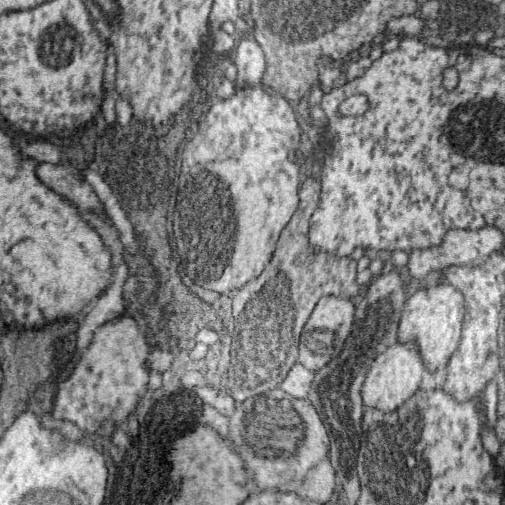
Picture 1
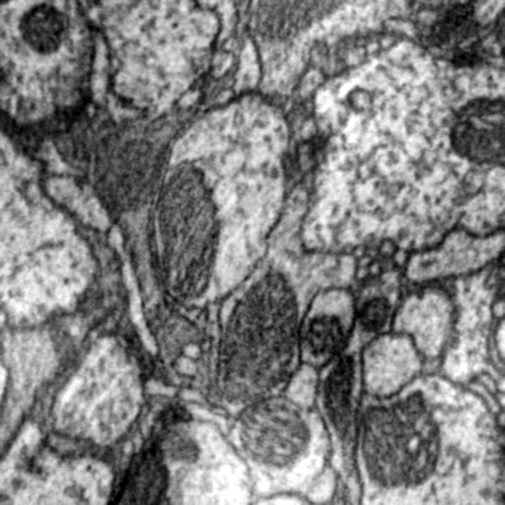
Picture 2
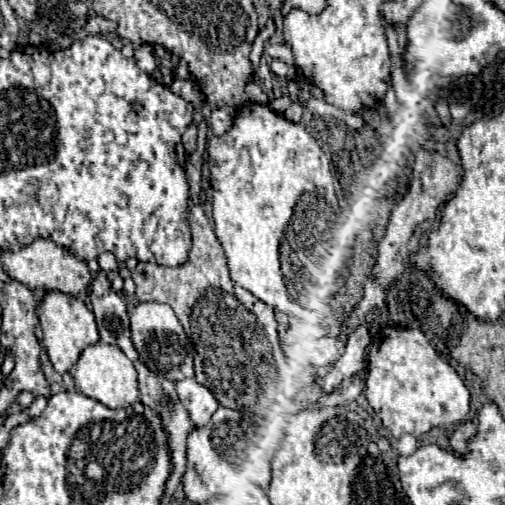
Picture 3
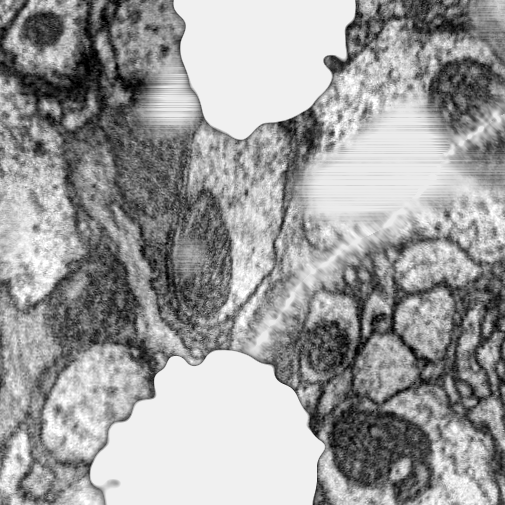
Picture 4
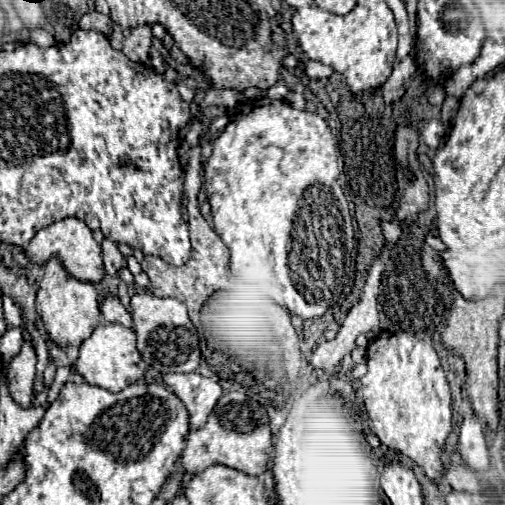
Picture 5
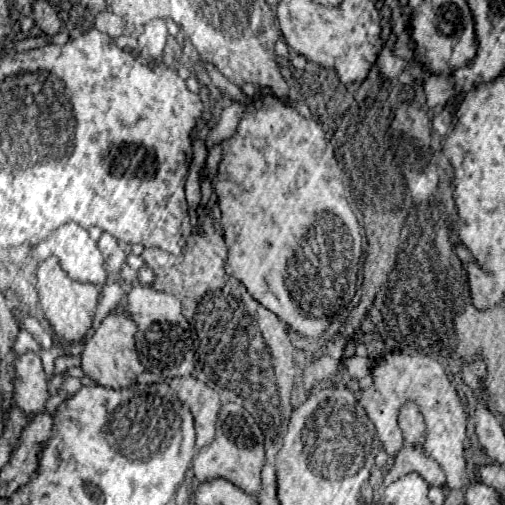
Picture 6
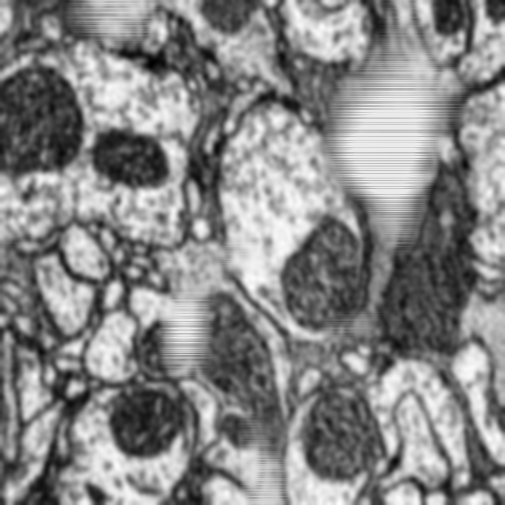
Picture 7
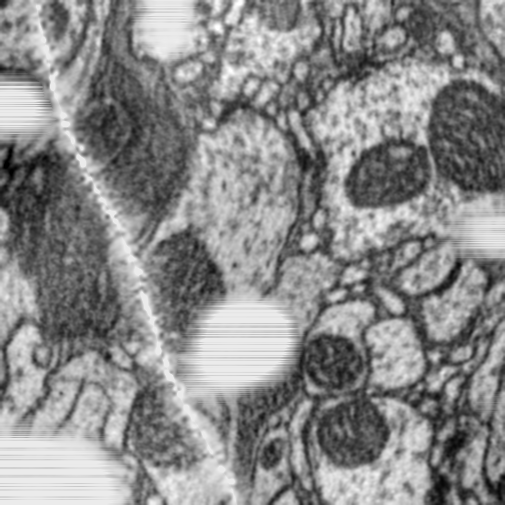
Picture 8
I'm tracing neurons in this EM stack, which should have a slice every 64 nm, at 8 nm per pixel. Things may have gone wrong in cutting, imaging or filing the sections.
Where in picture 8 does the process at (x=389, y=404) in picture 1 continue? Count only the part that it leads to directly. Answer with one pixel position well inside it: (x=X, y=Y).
(x=396, y=350)

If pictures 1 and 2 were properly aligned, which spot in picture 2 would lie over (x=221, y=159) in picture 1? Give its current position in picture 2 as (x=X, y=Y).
(x=209, y=155)

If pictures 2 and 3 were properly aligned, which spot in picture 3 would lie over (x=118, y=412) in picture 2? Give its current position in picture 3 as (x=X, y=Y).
(x=394, y=402)

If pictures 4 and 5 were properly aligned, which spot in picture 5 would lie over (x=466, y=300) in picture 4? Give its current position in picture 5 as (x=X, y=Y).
(x=30, y=281)

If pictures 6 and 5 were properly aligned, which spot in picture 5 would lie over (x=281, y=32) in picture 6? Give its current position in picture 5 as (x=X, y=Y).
(x=294, y=44)

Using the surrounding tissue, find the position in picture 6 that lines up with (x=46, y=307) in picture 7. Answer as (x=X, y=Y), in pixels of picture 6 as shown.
(x=46, y=307)

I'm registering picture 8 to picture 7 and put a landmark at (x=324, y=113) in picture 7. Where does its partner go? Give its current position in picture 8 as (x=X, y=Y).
(x=185, y=115)

